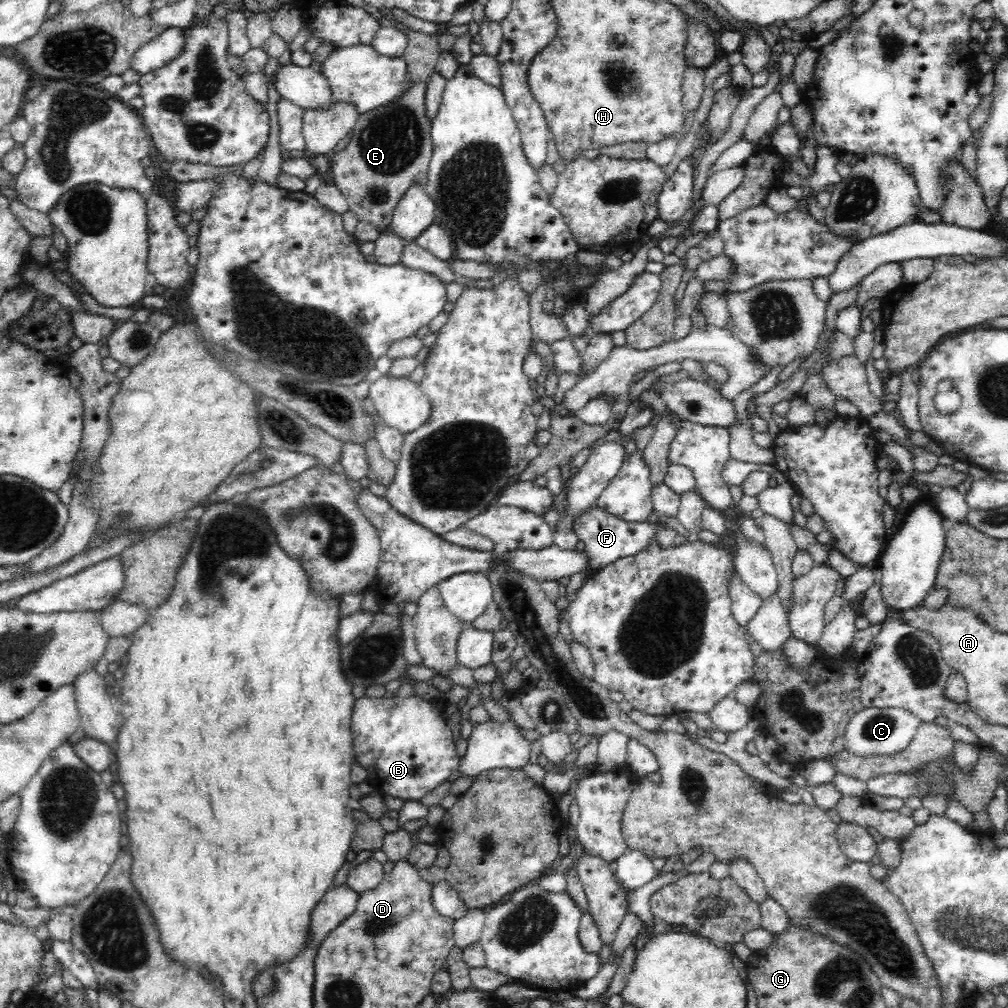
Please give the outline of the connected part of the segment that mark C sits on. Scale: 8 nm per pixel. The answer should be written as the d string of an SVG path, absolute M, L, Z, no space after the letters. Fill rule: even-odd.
M864 708L857 711L845 730L845 750L854 757L894 757L916 736L923 722L910 711L902 708Z

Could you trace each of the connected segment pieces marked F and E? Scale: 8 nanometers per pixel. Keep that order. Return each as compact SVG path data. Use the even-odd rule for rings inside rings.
M596 506L590 507L588 511L577 516L573 522L573 530L579 540L583 540L586 544L584 552L588 569L599 570L619 558L630 557L644 550L649 542L656 538L656 534L664 525L663 521L650 522L647 520L629 523Z
M406 30L404 33L407 36L407 45L403 57L411 85L393 102L359 115L352 128L352 142L342 153L332 155L330 160L335 186L347 199L349 211L358 217L358 221L373 224L378 236L392 231L393 213L404 192L412 185L427 185L428 168L432 158L431 123L426 115L425 90L428 79L435 73L441 50L436 35L414 30Z

